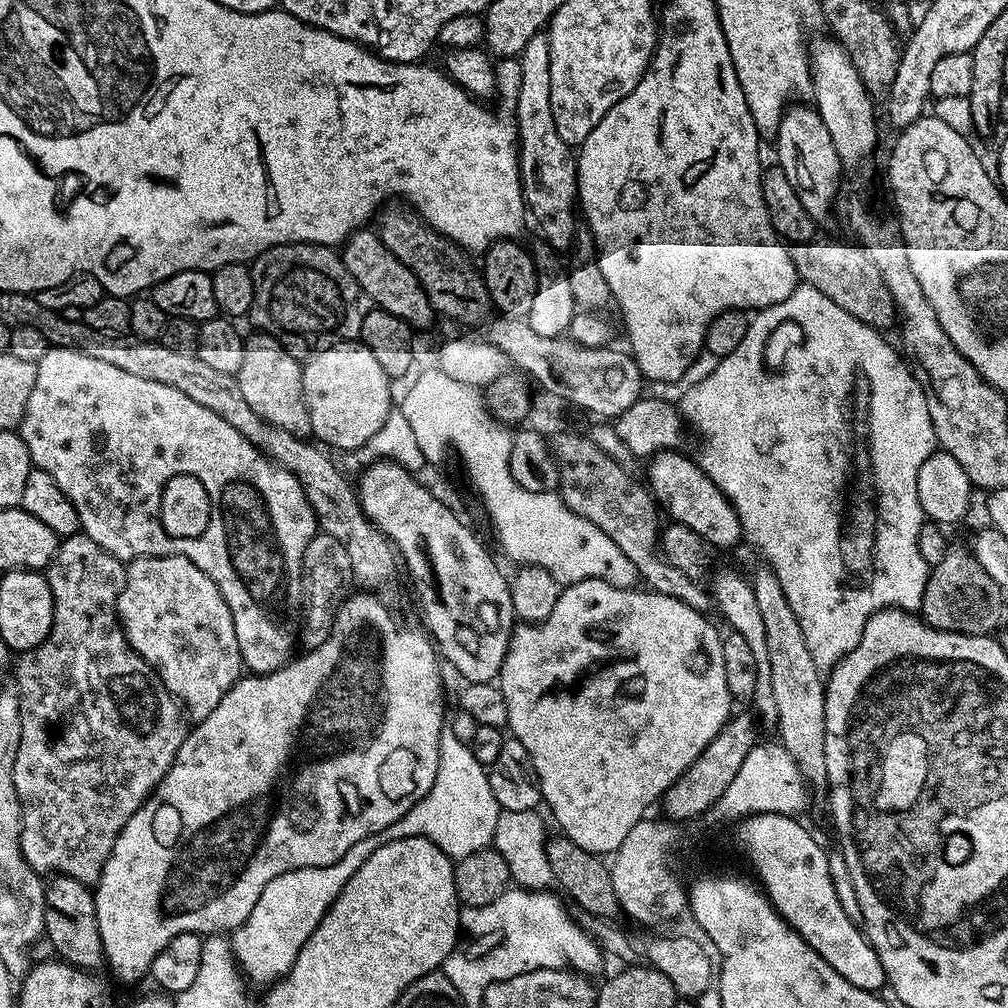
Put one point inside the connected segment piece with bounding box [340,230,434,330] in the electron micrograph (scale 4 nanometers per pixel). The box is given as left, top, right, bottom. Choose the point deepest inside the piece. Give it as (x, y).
(390, 285)

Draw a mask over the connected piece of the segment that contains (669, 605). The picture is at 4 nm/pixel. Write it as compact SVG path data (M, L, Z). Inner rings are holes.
M583 580L567 585L561 591L558 602L554 602L554 610L550 610L541 624L520 622L515 625L498 677L502 698L506 698L507 731L511 739L526 746L526 754L530 754L530 762L534 762L534 770L540 779L543 803L546 808L548 804L552 811L560 827L557 829L569 836L575 844L582 846L582 850L597 854L614 854L619 849L626 834L649 815L648 807L667 793L669 786L699 758L702 750L706 750L714 738L718 738L720 731L734 715L730 686L726 686L726 665L722 662L722 632L708 621L709 617L705 613L694 610L694 606L686 606L686 602L678 602L678 598L670 598L651 590L640 591L636 588L610 586L610 582L601 580Z

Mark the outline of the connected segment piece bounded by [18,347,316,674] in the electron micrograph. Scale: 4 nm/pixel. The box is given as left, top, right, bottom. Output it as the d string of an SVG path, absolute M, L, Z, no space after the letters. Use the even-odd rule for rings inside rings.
M49 347L48 355L40 359L38 367L40 373L38 378L34 378L34 390L30 393L30 402L26 402L18 431L24 437L33 465L46 470L46 474L50 474L50 478L62 486L66 498L74 502L74 510L78 510L80 519L80 532L98 542L98 546L106 549L111 556L117 556L123 561L127 559L128 548L139 548L136 549L139 556L184 556L194 562L194 566L198 566L198 570L202 570L202 574L206 574L210 582L218 586L226 606L230 606L243 667L252 674L263 674L284 667L293 659L294 654L290 650L292 643L296 644L298 640L297 633L292 633L292 611L298 608L302 600L303 555L314 535L316 519L298 478L294 478L294 474L290 474L290 470L281 464L276 464L270 457L258 452L253 444L248 443L248 439L230 426L230 422L216 419L214 410L207 411L206 406L193 404L190 398L182 394L182 390L166 388L149 380L136 380L134 374L120 372L118 366L104 364L98 358L82 356L78 350Z

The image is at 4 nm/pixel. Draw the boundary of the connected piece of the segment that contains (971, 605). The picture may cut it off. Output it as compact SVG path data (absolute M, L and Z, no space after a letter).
M952 546L942 562L931 565L918 612L926 623L938 630L971 636L992 636L1001 627L1004 596L998 582L994 582L994 578L982 570L967 547Z

